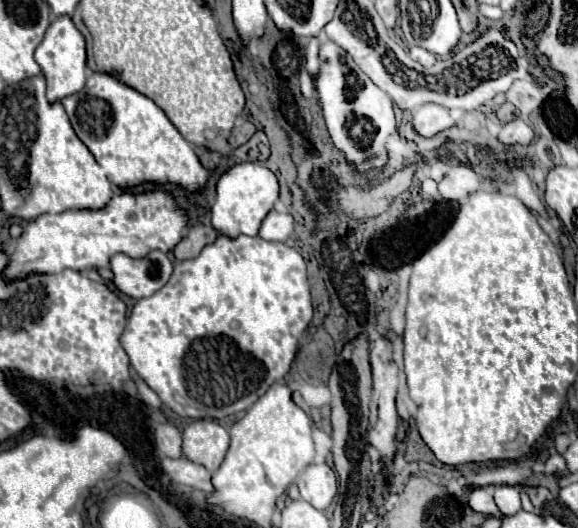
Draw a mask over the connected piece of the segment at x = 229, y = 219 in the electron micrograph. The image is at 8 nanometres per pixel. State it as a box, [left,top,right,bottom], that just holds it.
[211,161,279,237]

